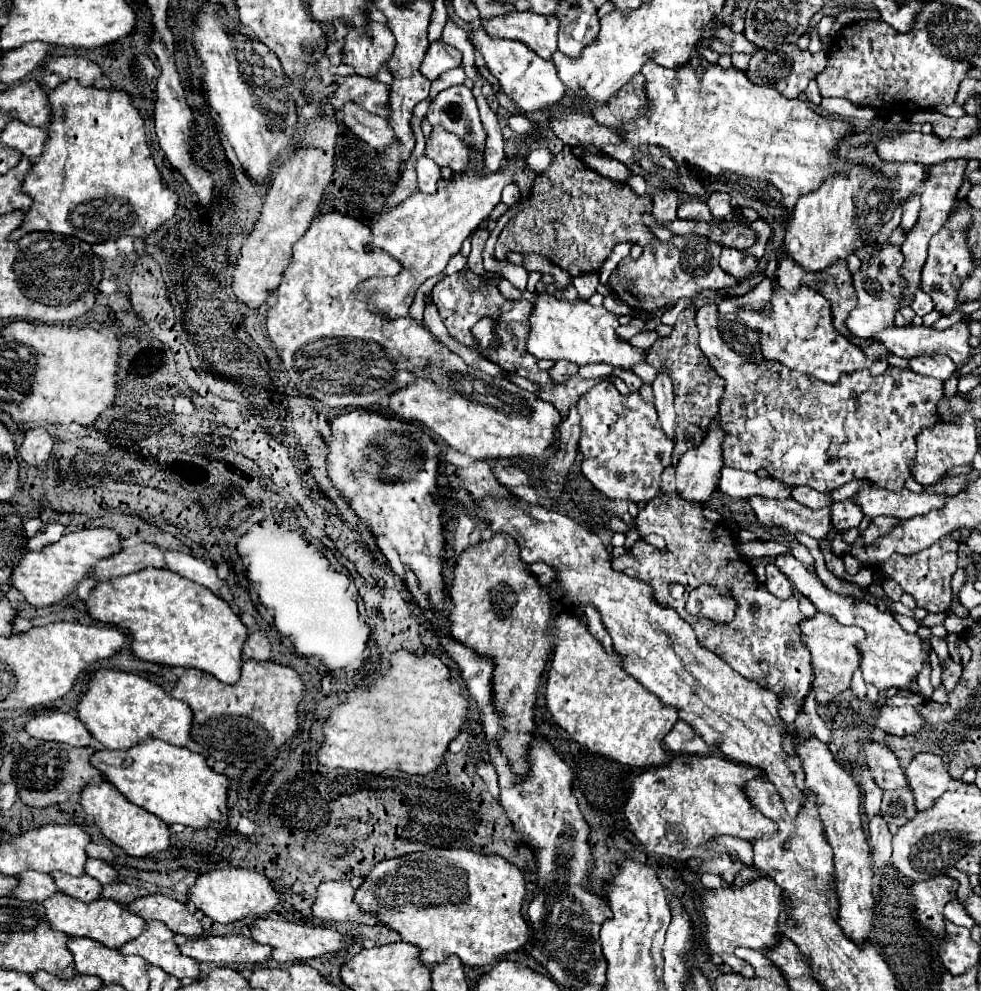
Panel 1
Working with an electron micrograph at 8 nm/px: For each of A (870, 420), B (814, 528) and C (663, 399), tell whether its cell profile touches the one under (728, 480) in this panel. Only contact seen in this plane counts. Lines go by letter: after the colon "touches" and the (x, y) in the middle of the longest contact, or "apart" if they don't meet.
A: touches (739, 469)
B: touches (767, 497)
C: apart

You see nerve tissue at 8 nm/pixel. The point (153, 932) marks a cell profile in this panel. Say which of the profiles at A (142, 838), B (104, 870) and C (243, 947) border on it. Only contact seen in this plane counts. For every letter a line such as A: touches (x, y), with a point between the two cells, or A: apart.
A: apart
B: apart
C: touches (186, 955)

